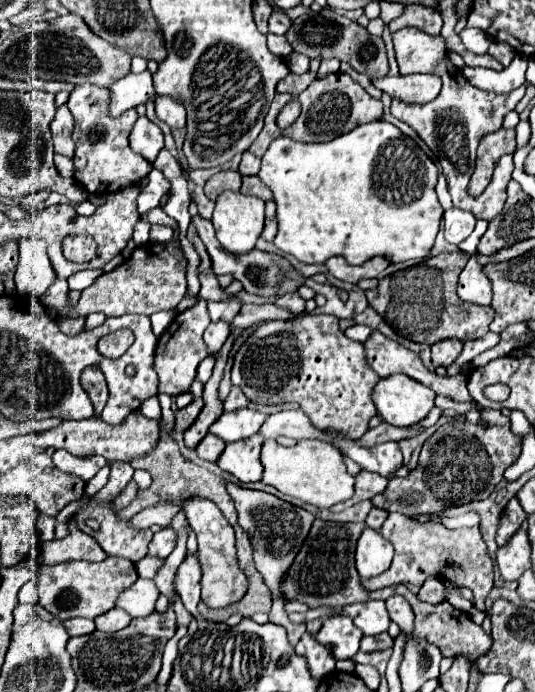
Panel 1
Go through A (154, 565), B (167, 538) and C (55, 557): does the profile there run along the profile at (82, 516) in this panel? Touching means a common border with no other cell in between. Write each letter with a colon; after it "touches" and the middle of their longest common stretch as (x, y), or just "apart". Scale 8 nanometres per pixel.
A: touches (141, 558)
B: touches (149, 544)
C: touches (91, 537)

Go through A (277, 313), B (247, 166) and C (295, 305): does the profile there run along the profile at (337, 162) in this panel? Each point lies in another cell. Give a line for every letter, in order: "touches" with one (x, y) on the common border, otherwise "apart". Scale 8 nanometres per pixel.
A: apart
B: touches (260, 166)
C: apart

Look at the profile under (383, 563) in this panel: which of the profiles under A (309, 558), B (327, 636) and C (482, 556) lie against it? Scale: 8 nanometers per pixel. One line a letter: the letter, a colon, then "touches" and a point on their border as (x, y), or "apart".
A: touches (354, 554)
B: apart
C: touches (392, 557)

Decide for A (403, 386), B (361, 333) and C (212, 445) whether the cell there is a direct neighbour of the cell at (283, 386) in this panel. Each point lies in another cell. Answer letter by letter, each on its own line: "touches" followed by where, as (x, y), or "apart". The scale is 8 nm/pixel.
A: touches (372, 399)
B: touches (351, 338)
C: apart

